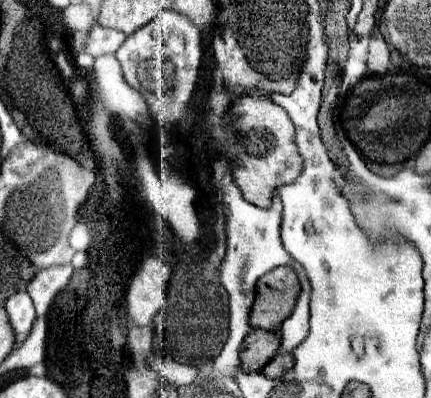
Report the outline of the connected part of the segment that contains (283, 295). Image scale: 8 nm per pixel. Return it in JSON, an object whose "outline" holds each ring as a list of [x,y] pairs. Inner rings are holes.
{"outline":[[[280,267],[266,273],[256,285],[256,301],[250,313],[252,327],[278,329],[292,313],[300,295],[300,281],[292,267]]]}

